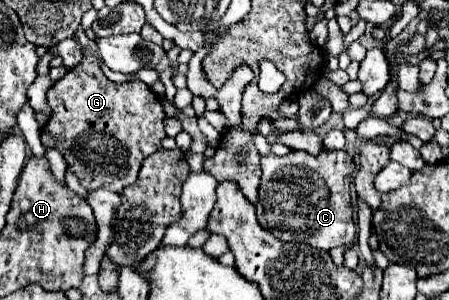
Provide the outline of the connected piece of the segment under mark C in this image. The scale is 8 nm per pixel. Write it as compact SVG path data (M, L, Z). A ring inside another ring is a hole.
M291 151L283 157L261 159L261 187L257 201L257 219L281 241L311 237L311 245L323 251L341 247L351 249L357 239L353 221L353 205L349 181L355 171L353 157L345 151L327 151L309 155L307 151Z

